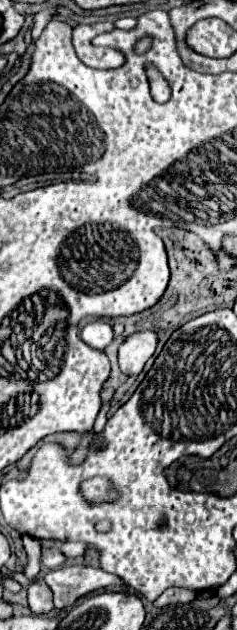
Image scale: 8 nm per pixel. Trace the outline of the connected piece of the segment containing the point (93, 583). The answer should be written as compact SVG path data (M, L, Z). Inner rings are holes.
M70 565L70 567L48 571L44 581L54 593L54 607L58 611L64 607L70 607L76 599L96 589L120 583L116 575L106 573L102 569L94 569L94 567L84 567L84 565Z

